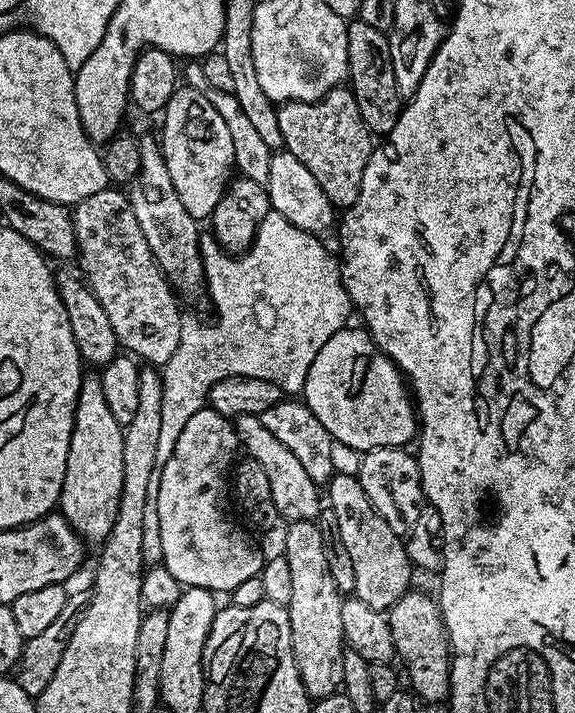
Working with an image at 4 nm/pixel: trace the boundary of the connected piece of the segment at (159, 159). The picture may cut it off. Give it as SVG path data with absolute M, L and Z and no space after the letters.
M140 136L140 169L136 179L131 181L130 199L134 218L138 218L138 226L142 226L142 234L146 237L146 242L156 259L156 265L163 270L165 278L169 284L181 297L188 300L196 300L203 297L206 292L204 282L204 260L200 257L200 241L202 233L198 229L198 221L190 214L186 214L186 206L182 206L182 201L178 199L178 194L174 190L174 182L170 182L170 170L166 170L166 158L161 141L152 136Z

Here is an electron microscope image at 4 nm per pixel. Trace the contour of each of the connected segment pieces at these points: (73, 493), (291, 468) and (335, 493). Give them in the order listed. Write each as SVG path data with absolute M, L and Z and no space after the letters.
M85 375L80 381L78 402L74 410L74 430L70 434L70 450L66 454L66 474L60 491L59 515L68 519L68 524L76 531L85 545L99 546L114 527L114 518L118 518L118 498L122 496L122 438L124 430L110 414L106 406L106 394L102 394L102 382L99 375Z
M238 416L235 417L234 427L236 429L236 439L239 447L246 451L247 459L256 460L262 470L266 470L266 478L270 481L270 494L274 498L274 506L278 506L281 517L285 521L310 520L315 521L322 507L322 492L313 480L306 475L306 470L298 463L298 457L266 426L262 426L259 416Z
M333 476L326 485L326 504L338 518L342 543L354 562L354 575L357 578L355 599L377 606L396 604L409 591L411 584L408 583L414 573L405 541L388 525L386 518L376 513L357 477Z

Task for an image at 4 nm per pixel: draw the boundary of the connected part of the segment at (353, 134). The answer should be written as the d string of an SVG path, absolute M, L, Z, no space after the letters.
M351 87L330 90L314 102L289 100L279 105L276 113L286 151L294 154L294 158L314 174L332 205L340 210L349 208L362 190L362 174L374 147L373 133L368 131L366 122L362 122L362 114L358 114L358 102Z

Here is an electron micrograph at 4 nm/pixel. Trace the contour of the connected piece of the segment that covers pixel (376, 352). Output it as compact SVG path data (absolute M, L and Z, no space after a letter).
M346 326L334 334L334 338L318 350L318 358L314 358L310 374L306 374L302 399L310 410L314 410L314 418L326 426L337 444L350 446L361 454L372 452L375 448L404 448L418 436L418 413L405 377L363 327L352 327Z

